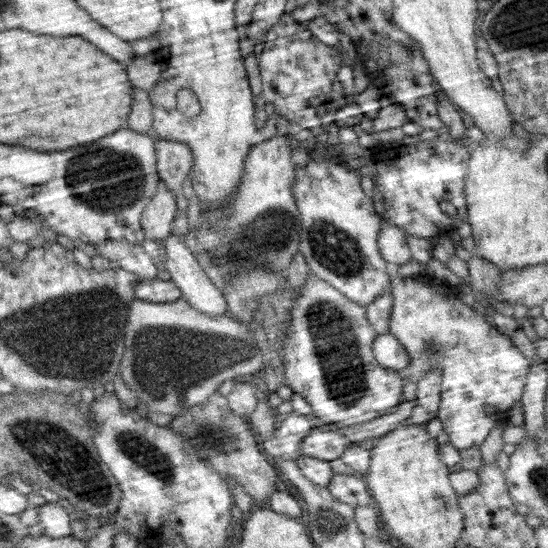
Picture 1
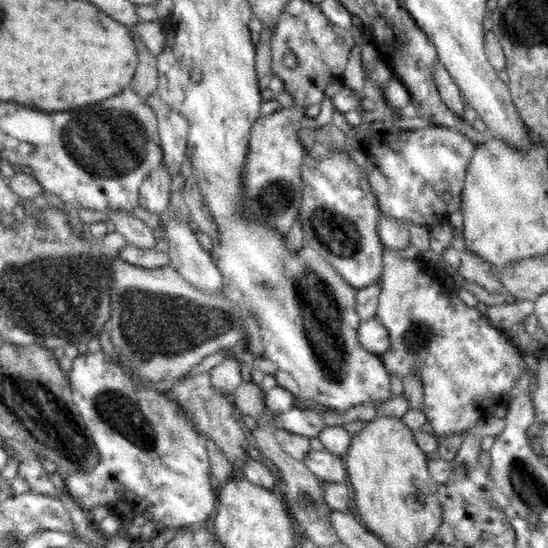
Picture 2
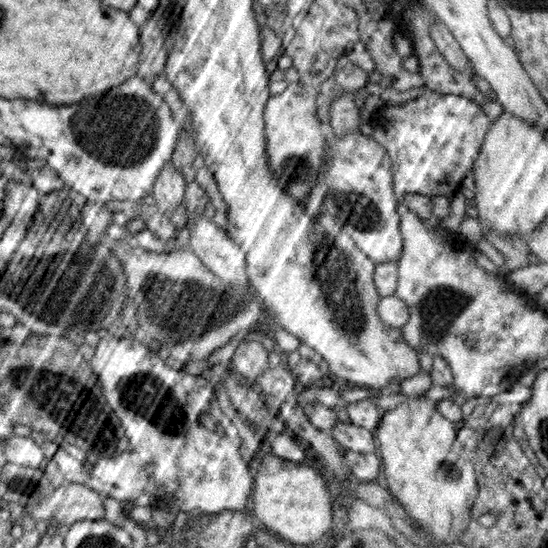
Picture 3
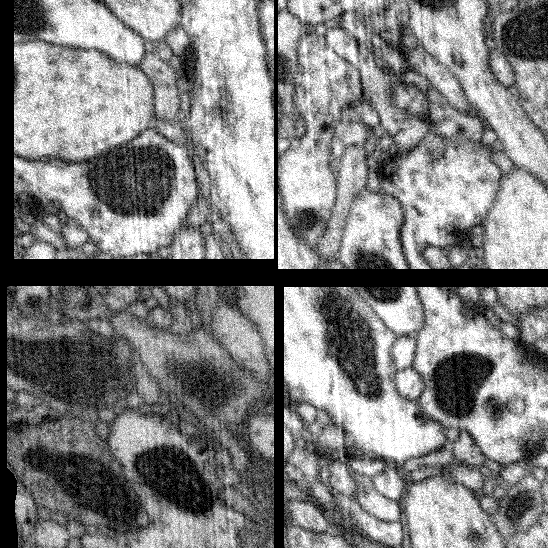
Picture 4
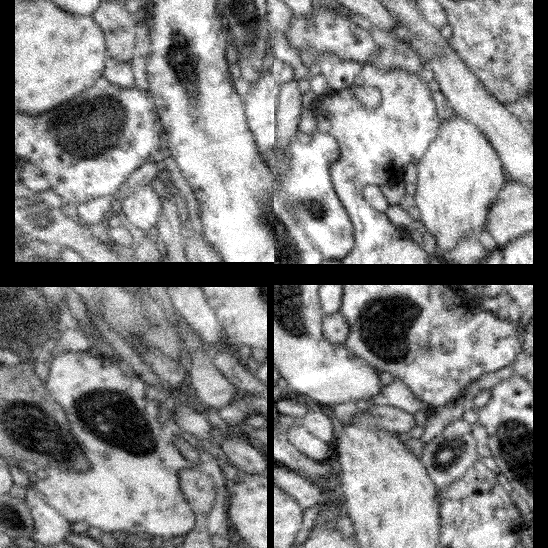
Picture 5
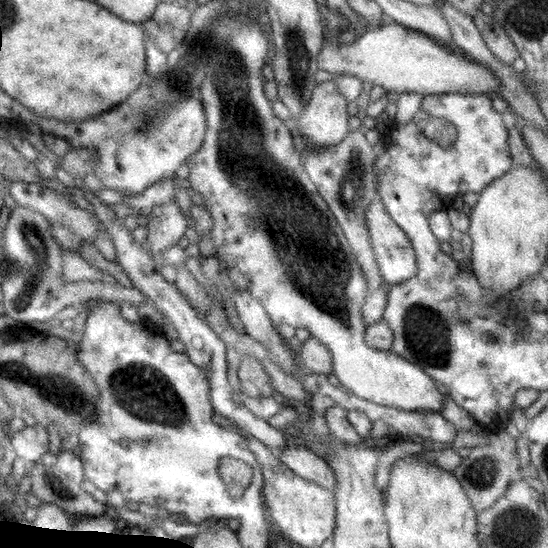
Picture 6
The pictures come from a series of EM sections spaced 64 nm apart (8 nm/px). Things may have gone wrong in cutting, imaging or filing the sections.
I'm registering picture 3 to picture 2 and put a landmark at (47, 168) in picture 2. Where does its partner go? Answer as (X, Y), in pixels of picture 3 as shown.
(62, 160)

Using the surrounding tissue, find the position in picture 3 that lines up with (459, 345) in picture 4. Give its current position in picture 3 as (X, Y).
(439, 276)

